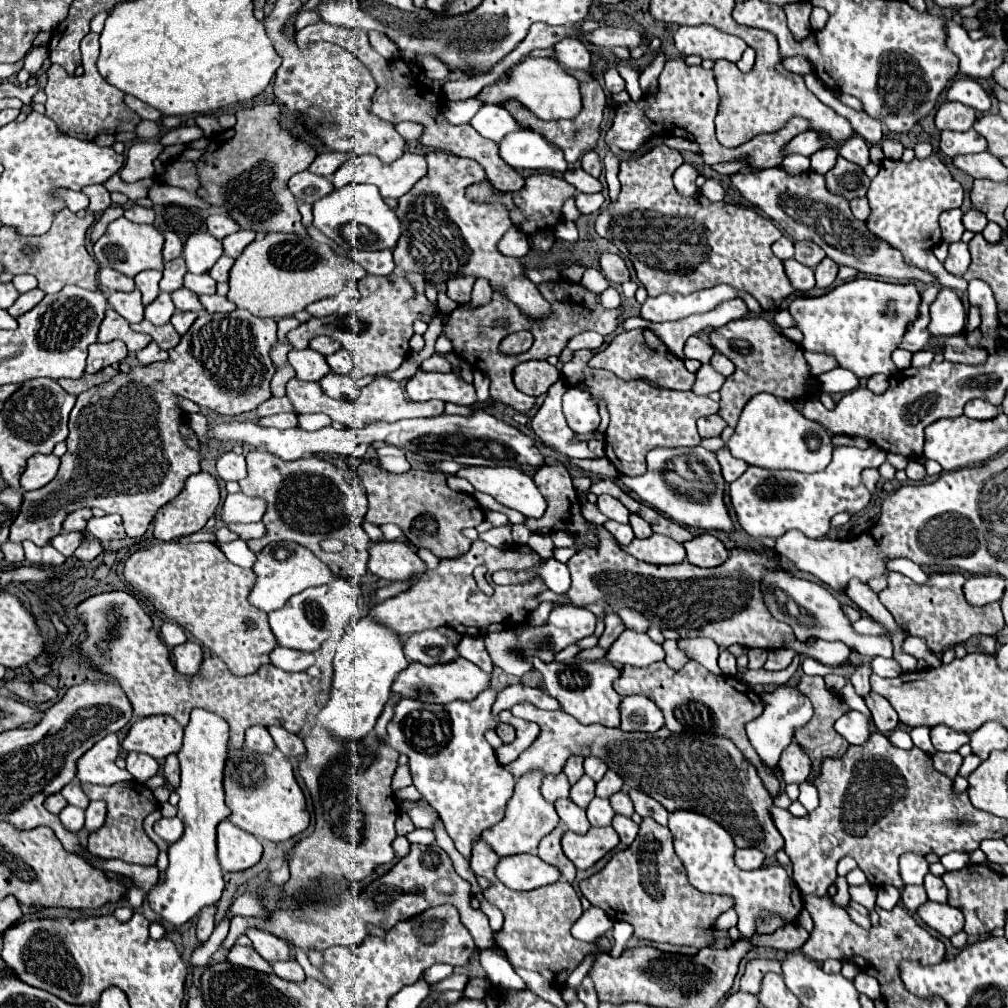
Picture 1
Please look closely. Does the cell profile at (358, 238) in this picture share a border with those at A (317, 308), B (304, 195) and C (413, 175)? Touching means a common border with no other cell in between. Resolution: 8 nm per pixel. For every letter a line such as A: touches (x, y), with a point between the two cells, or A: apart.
A: apart
B: touches (324, 196)
C: touches (363, 183)

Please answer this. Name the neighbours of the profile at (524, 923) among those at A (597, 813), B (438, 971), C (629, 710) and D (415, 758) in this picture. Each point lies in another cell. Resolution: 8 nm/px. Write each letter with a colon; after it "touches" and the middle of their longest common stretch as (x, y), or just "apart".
A: apart
B: apart
C: apart
D: touches (471, 847)

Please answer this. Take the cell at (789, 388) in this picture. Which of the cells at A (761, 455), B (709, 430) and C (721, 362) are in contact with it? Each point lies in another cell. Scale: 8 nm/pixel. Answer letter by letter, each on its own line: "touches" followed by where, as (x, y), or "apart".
A: touches (757, 394)
B: touches (723, 419)
C: touches (730, 360)

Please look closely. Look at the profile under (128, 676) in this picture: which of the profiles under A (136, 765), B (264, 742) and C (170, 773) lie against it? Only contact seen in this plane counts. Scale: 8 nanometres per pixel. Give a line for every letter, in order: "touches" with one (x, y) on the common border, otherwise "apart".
A: apart
B: touches (251, 726)
C: apart

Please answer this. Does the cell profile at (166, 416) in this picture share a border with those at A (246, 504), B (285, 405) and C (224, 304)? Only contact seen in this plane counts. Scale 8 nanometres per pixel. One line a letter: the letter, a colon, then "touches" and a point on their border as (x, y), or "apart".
A: apart
B: touches (262, 403)
C: touches (219, 312)

